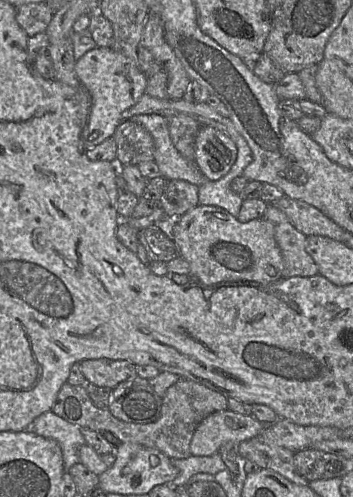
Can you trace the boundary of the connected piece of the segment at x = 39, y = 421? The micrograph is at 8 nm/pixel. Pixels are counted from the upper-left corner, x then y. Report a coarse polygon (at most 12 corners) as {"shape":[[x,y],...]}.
{"shape":[[50,410],[25,430],[57,441],[64,473],[80,463],[78,425]]}

